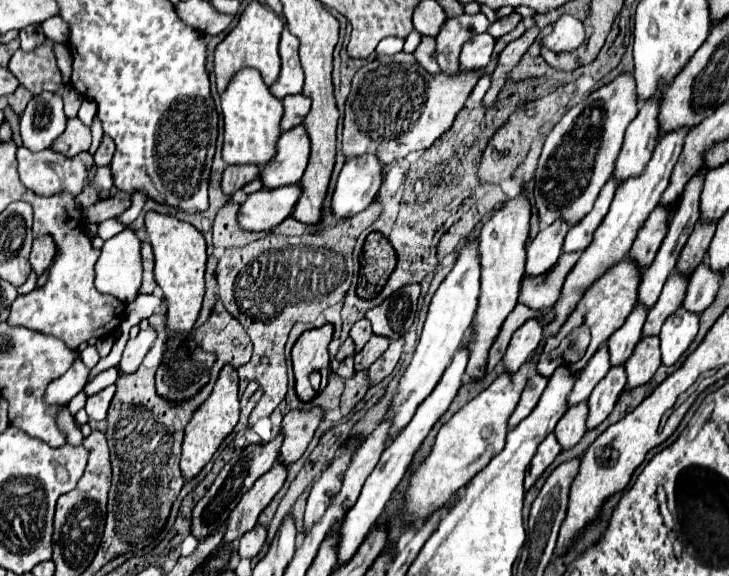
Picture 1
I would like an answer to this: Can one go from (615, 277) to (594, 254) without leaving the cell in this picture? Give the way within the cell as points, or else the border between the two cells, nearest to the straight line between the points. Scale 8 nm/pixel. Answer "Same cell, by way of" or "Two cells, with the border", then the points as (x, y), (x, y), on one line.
Two cells, with the border (595, 284), (596, 280), (599, 280), (600, 276), (603, 276), (604, 272), (608, 271), (608, 268), (615, 267), (616, 264), (625, 259)

